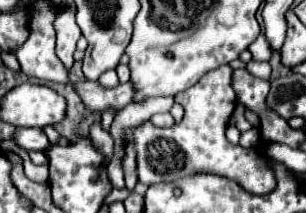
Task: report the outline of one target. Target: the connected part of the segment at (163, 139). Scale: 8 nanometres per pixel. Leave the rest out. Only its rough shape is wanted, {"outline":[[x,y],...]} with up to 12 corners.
{"outline":[[231,66],[175,100],[171,128],[133,130],[139,182],[211,172],[251,194],[277,186],[255,148],[229,144]]}

